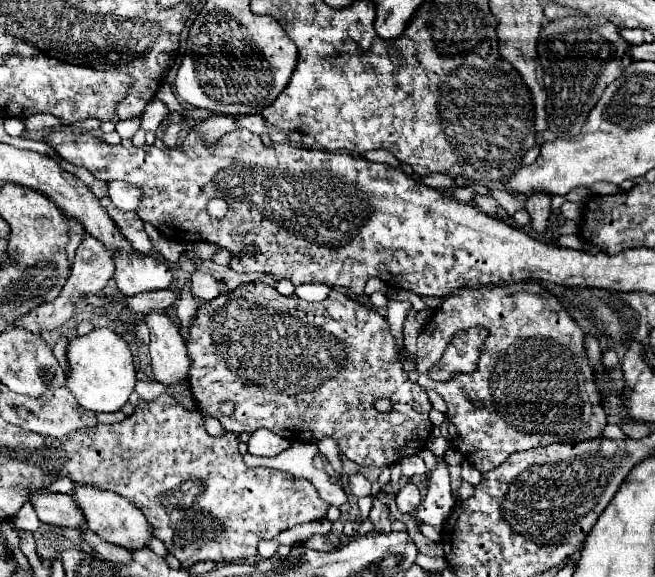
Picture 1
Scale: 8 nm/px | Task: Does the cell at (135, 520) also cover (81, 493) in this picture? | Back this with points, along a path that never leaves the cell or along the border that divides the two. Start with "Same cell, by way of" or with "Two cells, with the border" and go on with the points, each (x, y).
Same cell, by way of (122, 514)

